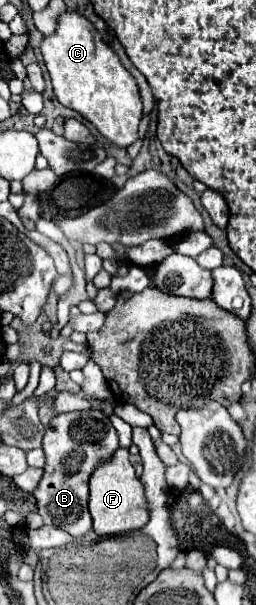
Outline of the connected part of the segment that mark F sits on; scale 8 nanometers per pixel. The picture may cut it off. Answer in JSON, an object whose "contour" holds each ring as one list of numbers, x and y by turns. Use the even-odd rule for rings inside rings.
{"contour":[[118,448,114,458,104,466,98,466,90,478,90,514,94,520,94,532,98,536,116,536,140,530,150,518,144,486,136,478,129,457,129,450]]}

